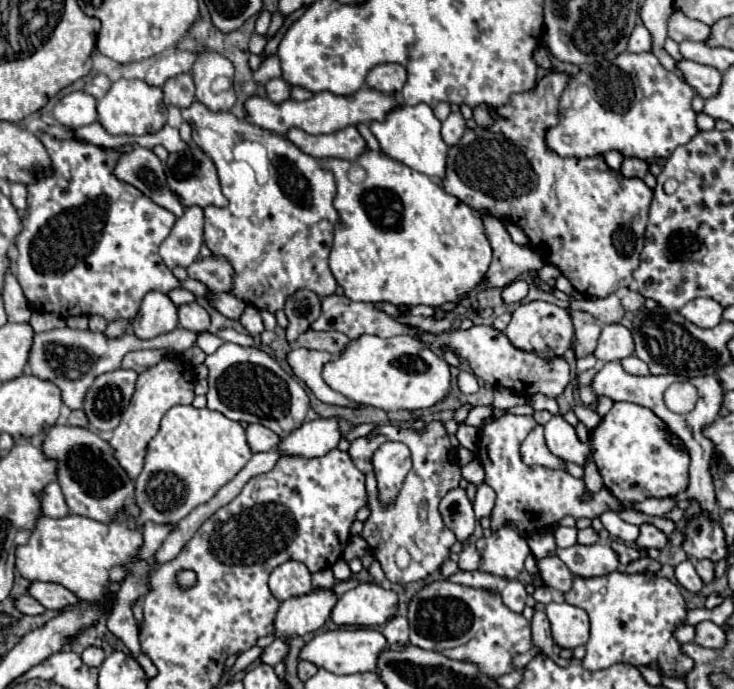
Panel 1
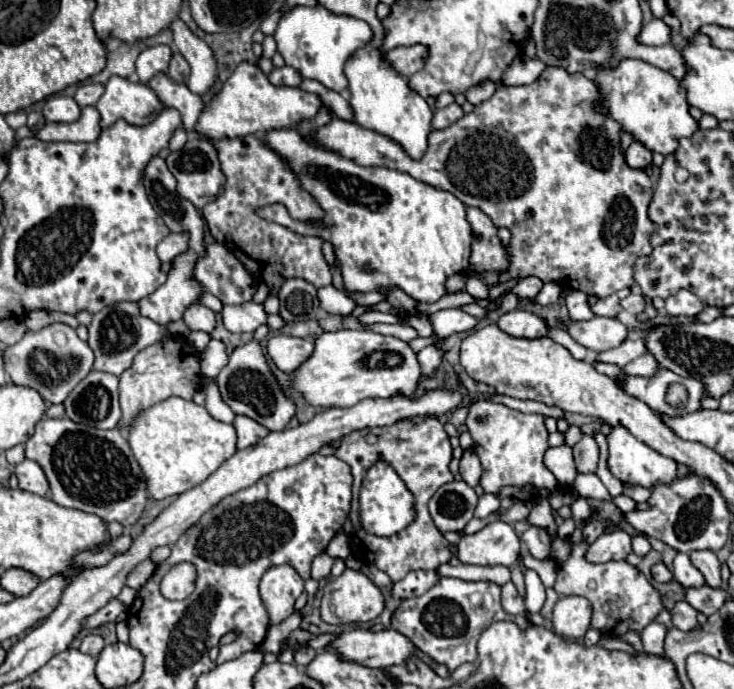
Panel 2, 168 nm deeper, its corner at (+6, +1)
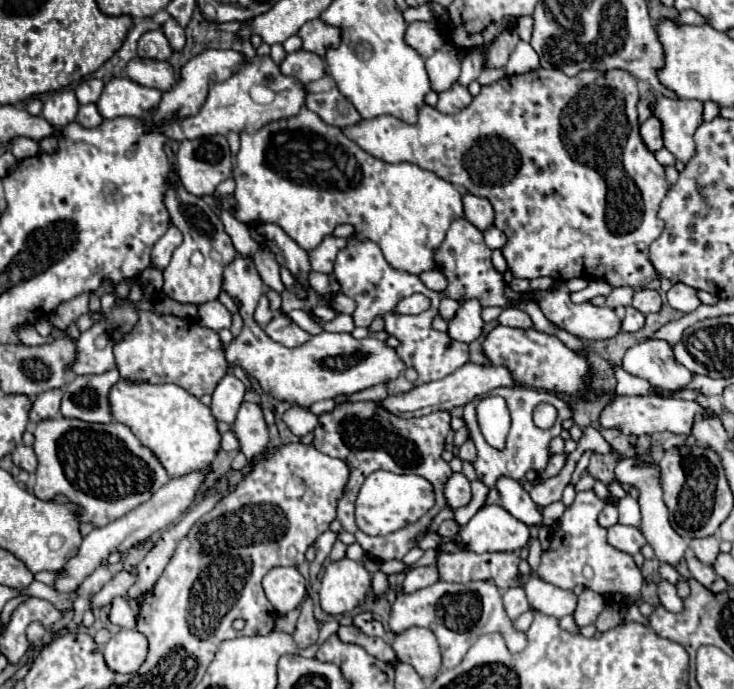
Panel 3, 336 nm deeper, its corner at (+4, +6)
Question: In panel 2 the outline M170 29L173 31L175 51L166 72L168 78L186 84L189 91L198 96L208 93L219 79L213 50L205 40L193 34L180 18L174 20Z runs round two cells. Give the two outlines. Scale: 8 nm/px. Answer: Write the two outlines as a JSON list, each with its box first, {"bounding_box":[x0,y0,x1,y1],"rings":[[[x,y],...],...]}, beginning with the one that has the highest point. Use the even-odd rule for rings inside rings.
[{"bounding_box":[170,18,219,96],"rings":[[[180,18],[174,20],[170,29],[173,31],[174,50],[185,57],[190,66],[187,88],[198,96],[208,93],[219,79],[217,59],[214,59],[213,50],[205,40],[193,34],[186,22]]]},{"bounding_box":[166,51,190,84],"rings":[[[174,51],[173,57],[170,57],[168,72],[166,72],[171,81],[177,81],[179,84],[186,84],[190,75],[189,63],[179,52]]]}]

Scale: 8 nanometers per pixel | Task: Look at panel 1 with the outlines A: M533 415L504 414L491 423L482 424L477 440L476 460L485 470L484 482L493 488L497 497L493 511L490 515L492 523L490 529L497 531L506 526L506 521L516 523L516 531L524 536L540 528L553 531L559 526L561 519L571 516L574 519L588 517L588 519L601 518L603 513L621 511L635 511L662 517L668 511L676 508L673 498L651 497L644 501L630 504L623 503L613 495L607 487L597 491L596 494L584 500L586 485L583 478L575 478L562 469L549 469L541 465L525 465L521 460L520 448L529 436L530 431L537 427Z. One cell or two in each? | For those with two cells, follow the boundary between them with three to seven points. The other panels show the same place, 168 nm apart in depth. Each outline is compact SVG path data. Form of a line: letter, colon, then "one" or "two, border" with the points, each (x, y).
A: one

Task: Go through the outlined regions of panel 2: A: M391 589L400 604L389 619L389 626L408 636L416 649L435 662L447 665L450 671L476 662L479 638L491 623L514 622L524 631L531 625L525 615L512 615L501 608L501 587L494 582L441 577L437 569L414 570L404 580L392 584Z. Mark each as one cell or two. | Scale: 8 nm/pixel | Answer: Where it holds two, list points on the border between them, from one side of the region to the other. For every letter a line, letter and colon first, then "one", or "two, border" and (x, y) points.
A: two, border (442, 577), (420, 595), (404, 598), (400, 601)

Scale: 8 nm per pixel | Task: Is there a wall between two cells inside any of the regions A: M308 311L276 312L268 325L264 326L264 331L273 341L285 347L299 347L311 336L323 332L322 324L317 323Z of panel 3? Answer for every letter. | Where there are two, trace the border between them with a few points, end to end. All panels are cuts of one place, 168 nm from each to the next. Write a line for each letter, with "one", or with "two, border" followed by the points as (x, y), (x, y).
A: two, border (288, 313), (297, 324), (312, 335)

